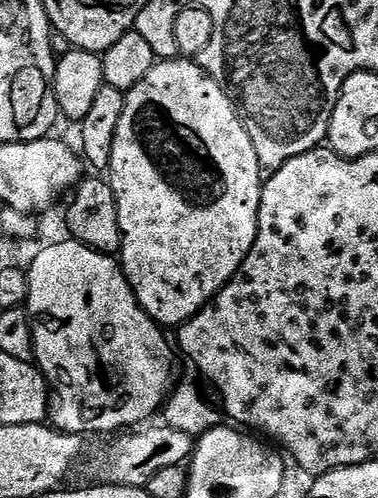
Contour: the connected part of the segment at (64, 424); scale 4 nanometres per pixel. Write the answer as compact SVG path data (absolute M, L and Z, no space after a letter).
M64 238L60 244L41 249L26 273L29 294L25 311L31 318L34 363L49 385L50 423L61 432L88 434L118 433L150 421L147 419L164 407L173 384L171 344L163 337L164 329L137 302L120 261Z

